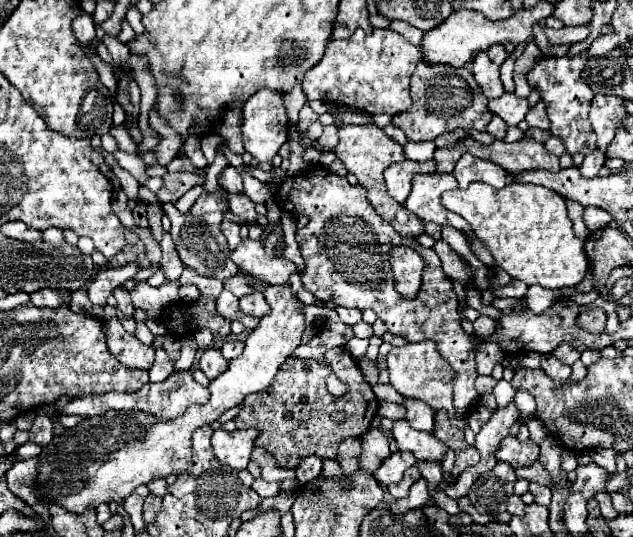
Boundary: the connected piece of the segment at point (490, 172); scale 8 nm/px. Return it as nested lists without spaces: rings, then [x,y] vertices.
[[[464,154],[454,168],[454,178],[458,180],[460,188],[468,188],[470,182],[484,182],[492,188],[504,188],[506,186],[506,170],[498,164],[492,164],[490,160],[476,158],[472,154]]]

